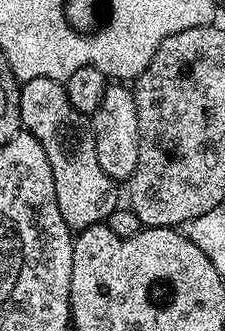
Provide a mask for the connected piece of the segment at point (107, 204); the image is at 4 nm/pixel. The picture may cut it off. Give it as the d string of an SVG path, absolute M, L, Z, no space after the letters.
M28 80L22 84L20 94L20 118L25 131L31 132L44 146L48 162L52 166L52 178L56 182L56 202L60 202L60 214L71 230L91 228L94 224L106 221L120 207L118 200L119 185L104 170L100 170L100 158L96 158L96 142L91 117L85 116L72 102L68 102L65 83L57 80Z

